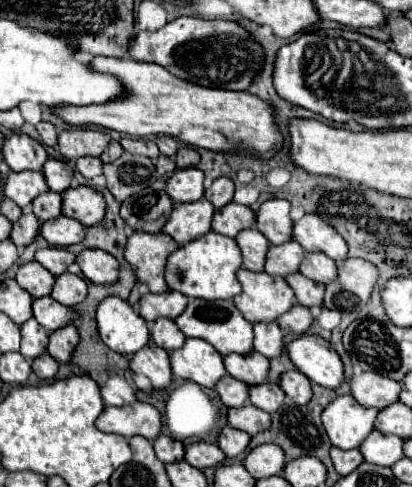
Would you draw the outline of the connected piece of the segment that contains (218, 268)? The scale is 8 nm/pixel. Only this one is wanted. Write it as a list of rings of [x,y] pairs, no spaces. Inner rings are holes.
[[[207,232],[185,246],[179,246],[173,254],[167,256],[165,264],[165,282],[169,290],[181,292],[189,298],[219,300],[233,298],[241,292],[241,284],[235,280],[235,272],[243,266],[239,246],[235,238],[227,238],[217,232]]]

